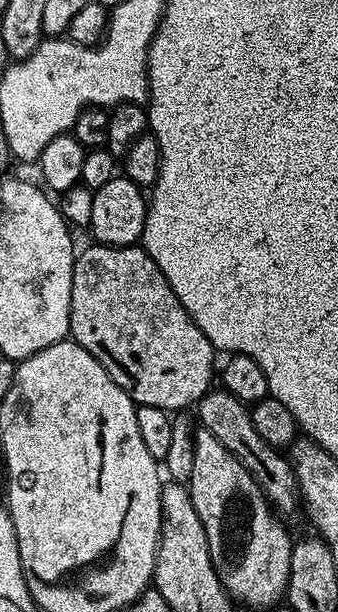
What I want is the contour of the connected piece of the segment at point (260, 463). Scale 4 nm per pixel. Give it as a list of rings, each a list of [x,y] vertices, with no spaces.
[[[211,389],[198,400],[196,410],[196,419],[201,430],[212,433],[212,437],[216,437],[216,441],[220,441],[224,449],[232,452],[248,468],[254,478],[262,484],[262,490],[266,492],[271,504],[278,509],[288,506],[290,491],[292,495],[292,476],[288,470],[287,460],[283,456],[281,459],[278,456],[281,454],[275,448],[269,447],[260,437],[260,433],[256,433],[256,429],[252,429],[247,404],[241,403],[235,395],[225,389]]]

